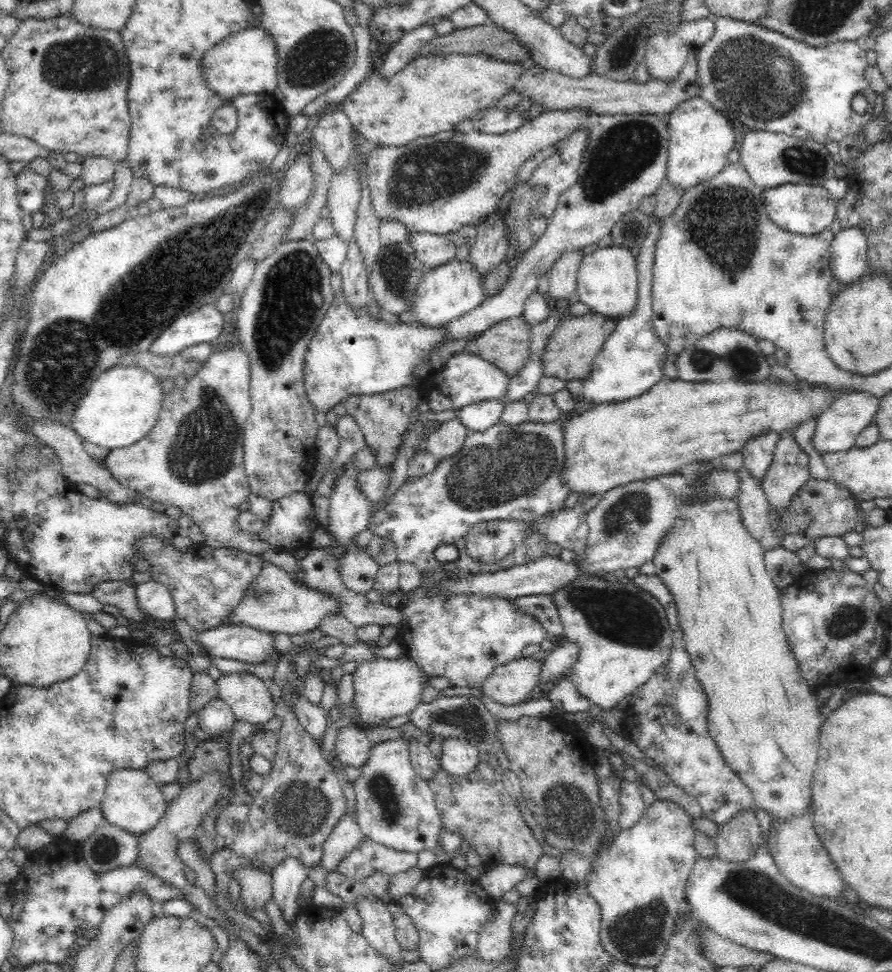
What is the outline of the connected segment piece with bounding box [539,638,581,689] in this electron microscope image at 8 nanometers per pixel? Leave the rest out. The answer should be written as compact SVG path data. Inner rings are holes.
M564 638L560 644L556 644L553 650L548 653L548 656L543 659L543 664L540 672L540 685L544 688L548 688L548 684L556 682L556 680L562 678L562 676L568 675L569 669L576 663L581 648L576 643L570 641L570 639Z

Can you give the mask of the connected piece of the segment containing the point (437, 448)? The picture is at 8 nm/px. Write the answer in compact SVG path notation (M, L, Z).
M453 418L447 422L431 425L427 436L427 451L436 457L436 460L448 458L463 447L467 430L460 420Z

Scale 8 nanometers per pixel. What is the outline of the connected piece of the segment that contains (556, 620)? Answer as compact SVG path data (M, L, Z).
M550 595L519 596L514 605L524 613L532 615L547 630L549 638L563 633L559 610Z

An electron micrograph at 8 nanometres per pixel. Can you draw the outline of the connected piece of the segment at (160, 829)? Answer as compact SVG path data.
M208 773L201 776L198 780L190 781L189 784L181 788L180 794L171 803L167 804L167 810L164 816L158 820L154 828L138 836L136 846L137 856L135 864L144 868L146 872L160 877L166 884L180 888L184 891L184 898L192 904L193 908L214 919L220 926L228 928L231 925L230 919L225 912L216 906L213 898L205 893L201 886L192 885L190 880L184 877L184 864L177 853L179 842L186 839L192 839L196 836L196 828L200 826L202 818L213 810L219 801L230 794L230 787L226 783L226 775L222 773Z

